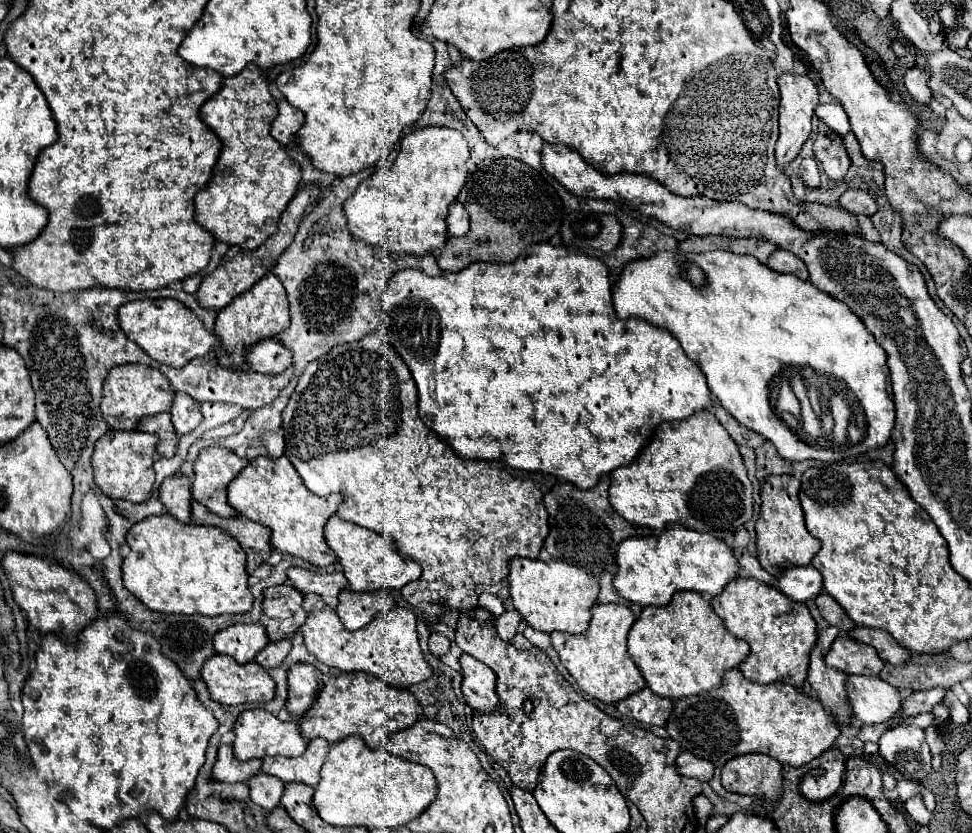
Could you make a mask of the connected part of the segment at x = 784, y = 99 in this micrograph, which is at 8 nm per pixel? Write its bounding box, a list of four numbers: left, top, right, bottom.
[776,73,818,169]

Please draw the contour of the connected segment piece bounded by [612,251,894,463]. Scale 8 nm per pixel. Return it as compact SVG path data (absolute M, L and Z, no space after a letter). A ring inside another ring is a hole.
M670 251L656 253L652 257L640 257L624 265L622 273L616 279L616 285L612 289L612 303L616 309L616 315L626 319L642 319L650 325L664 327L670 331L686 351L686 355L698 363L708 379L710 391L718 397L720 405L744 427L760 433L768 441L772 441L778 449L778 453L784 459L790 461L806 461L806 459L818 459L818 461L842 461L852 455L864 453L866 449L884 447L890 439L890 431L894 427L894 401L888 399L888 365L886 365L886 353L878 343L874 341L872 333L864 327L864 323L840 301L832 299L830 295L816 289L810 281L802 281L796 275L782 275L754 259L752 255L734 255L732 251L710 251L710 253L682 253L676 251L674 255ZM684 263L696 263L704 275L706 283L702 287L694 287L688 279L682 277ZM790 365L806 365L816 369L818 373L828 373L838 379L842 379L850 391L854 391L856 399L864 407L868 429L866 437L848 447L846 451L830 451L830 449L816 449L806 443L802 443L788 427L786 423L774 413L774 403L770 399L770 385L772 379Z

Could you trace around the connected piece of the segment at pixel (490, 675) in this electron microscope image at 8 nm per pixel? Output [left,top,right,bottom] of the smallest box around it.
[462,653,498,711]

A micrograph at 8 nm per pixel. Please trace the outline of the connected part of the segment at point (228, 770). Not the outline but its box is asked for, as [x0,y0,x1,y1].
[214,745,262,783]

